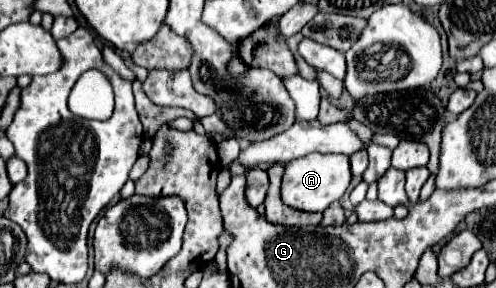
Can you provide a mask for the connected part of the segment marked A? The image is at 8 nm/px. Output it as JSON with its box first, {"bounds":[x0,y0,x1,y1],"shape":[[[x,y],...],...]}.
{"bounds":[281,153,351,213],"shape":[[[311,153],[307,157],[299,157],[285,163],[283,183],[281,183],[281,201],[285,201],[285,205],[289,205],[291,209],[323,213],[331,203],[341,199],[341,195],[349,187],[349,181],[351,181],[349,157]]]}

